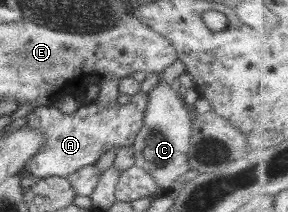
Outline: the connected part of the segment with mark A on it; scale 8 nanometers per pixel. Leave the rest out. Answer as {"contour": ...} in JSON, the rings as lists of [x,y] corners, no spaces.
{"contour":[[[138,92],[127,104],[99,108],[94,102],[83,101],[71,114],[62,113],[54,106],[38,106],[26,115],[27,129],[38,133],[44,142],[33,158],[27,160],[24,170],[27,176],[38,179],[57,177],[66,179],[69,174],[93,165],[110,149],[129,147],[142,127],[143,113],[147,107],[147,93]]]}

